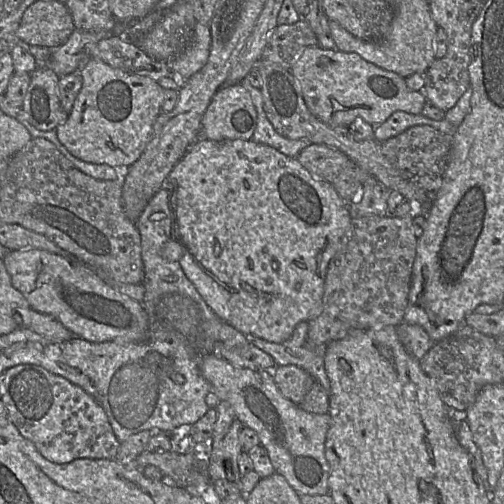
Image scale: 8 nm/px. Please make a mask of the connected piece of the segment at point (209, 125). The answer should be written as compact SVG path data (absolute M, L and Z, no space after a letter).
M224 84L214 94L201 120L201 135L213 141L251 140L257 111L250 93L240 84Z

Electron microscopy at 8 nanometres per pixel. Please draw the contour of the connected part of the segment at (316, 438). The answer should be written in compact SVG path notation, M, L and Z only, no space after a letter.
M217 353L206 355L200 365L202 375L211 385L220 400L228 401L234 409L235 416L240 422L254 430L271 460L276 473L285 477L287 482L299 495L329 494L328 478L330 465L325 456L325 441L331 424L329 413L315 414L301 409L298 404L284 397L275 384L273 374L264 370L251 370L234 366Z

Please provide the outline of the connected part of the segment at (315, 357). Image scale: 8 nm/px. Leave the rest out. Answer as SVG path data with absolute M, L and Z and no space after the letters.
M308 322L298 323L291 337L282 343L274 343L254 336L246 337L249 342L270 354L277 365L291 364L307 371L329 393L330 382L324 364L327 344L320 344L314 348L307 346Z

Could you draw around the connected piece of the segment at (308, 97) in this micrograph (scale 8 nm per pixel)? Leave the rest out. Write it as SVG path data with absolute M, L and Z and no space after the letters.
M307 46L289 70L296 79L309 111L332 127L346 127L361 117L373 126L385 122L395 111L421 114L427 101L422 91L410 90L405 78L383 69L354 52Z

